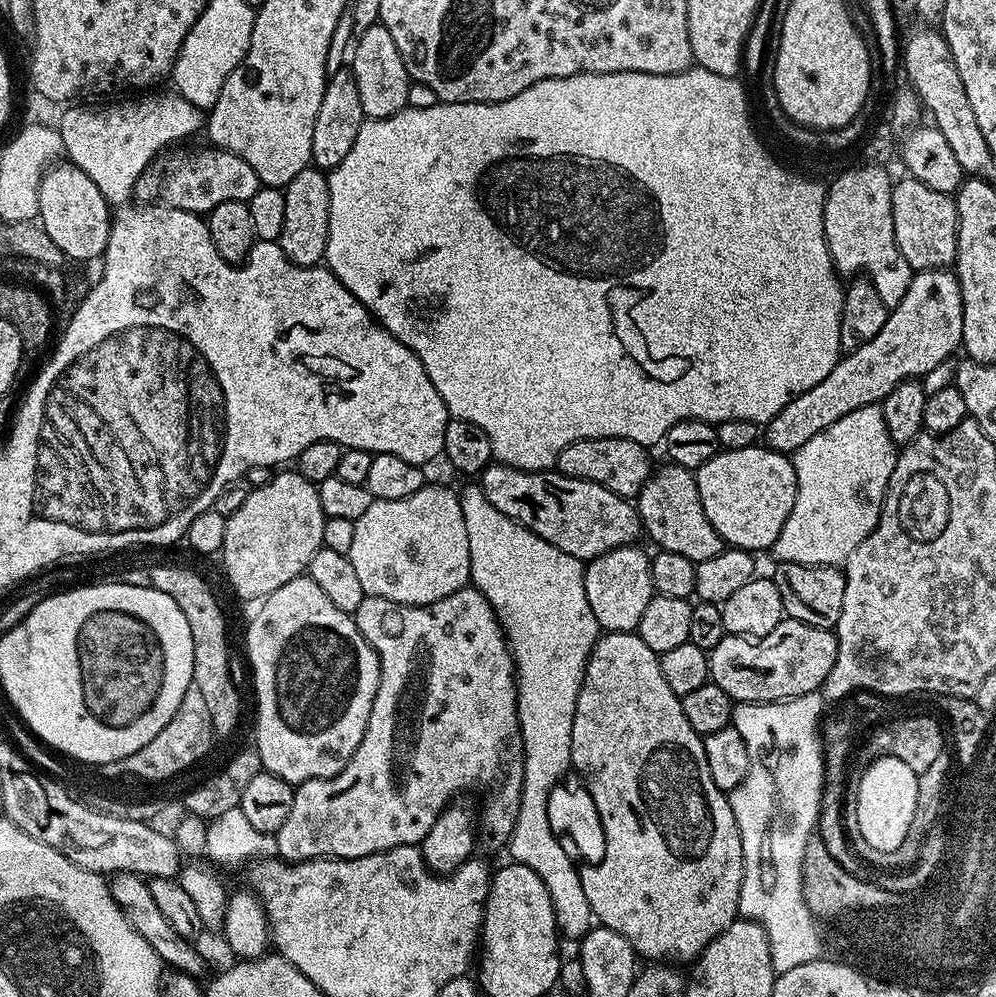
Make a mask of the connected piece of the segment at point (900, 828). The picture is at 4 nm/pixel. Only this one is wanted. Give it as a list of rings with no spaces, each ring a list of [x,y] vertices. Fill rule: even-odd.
[[[883,756],[872,761],[863,769],[860,781],[856,784],[856,813],[858,830],[865,845],[876,852],[896,854],[898,846],[910,830],[910,818],[914,818],[914,806],[918,804],[919,775],[902,762],[902,758]]]

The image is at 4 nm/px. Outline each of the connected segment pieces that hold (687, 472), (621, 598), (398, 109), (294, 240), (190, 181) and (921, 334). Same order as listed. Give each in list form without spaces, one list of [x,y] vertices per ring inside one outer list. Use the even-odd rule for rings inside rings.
[[[664,462],[648,477],[634,503],[643,531],[657,544],[657,549],[682,554],[682,558],[690,558],[694,565],[724,551],[726,545],[723,538],[718,530],[714,530],[714,526],[710,526],[710,518],[706,518],[706,510],[702,510],[702,498],[698,498],[693,469]]]
[[[640,546],[615,548],[598,558],[587,561],[584,569],[586,602],[590,602],[590,610],[594,610],[594,618],[600,623],[604,632],[635,632],[638,622],[642,622],[642,614],[654,595],[652,582],[652,562],[649,553],[644,553]]]
[[[377,22],[363,29],[358,36],[352,56],[350,52],[350,70],[358,82],[358,98],[362,98],[365,117],[377,121],[403,112],[408,102],[410,77],[390,30]]]
[[[315,166],[303,168],[283,189],[286,198],[286,222],[279,238],[284,257],[298,266],[316,266],[324,259],[330,226],[330,186],[328,177]]]
[[[203,146],[184,152],[162,176],[162,200],[169,208],[186,210],[197,214],[207,214],[214,206],[222,206],[222,202],[235,200],[248,201],[262,186],[258,174],[238,158],[238,154],[230,154],[221,148]]]
[[[925,268],[917,271],[902,302],[889,311],[886,326],[858,350],[841,355],[840,360],[810,390],[798,394],[762,428],[762,440],[776,452],[797,452],[814,434],[834,426],[838,418],[854,414],[867,404],[880,404],[894,386],[907,380],[924,378],[952,351],[962,344],[962,290],[955,271],[948,268]]]

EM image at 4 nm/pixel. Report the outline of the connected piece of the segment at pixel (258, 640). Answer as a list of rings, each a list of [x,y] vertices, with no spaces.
[[[306,574],[286,582],[286,586],[278,586],[274,594],[265,596],[259,601],[256,613],[248,624],[248,664],[252,667],[252,680],[256,683],[256,741],[254,747],[260,755],[263,771],[282,778],[287,784],[298,785],[307,780],[321,780],[338,774],[350,762],[354,750],[358,750],[358,742],[362,742],[362,734],[366,734],[366,722],[370,722],[370,710],[374,706],[374,698],[378,694],[380,681],[380,659],[378,654],[366,642],[366,638],[356,625],[353,613],[338,610],[322,589]]]

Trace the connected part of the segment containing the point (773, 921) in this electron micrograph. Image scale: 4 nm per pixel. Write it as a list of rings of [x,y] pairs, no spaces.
[[[814,691],[792,696],[788,700],[770,700],[763,704],[737,703],[733,707],[730,721],[731,727],[742,734],[742,742],[746,742],[752,763],[744,781],[728,796],[742,838],[744,855],[739,915],[745,920],[756,921],[766,930],[766,938],[770,942],[770,958],[778,974],[794,970],[794,966],[819,960],[822,956],[821,929],[803,900],[803,855],[808,840],[816,832],[820,799],[825,788],[822,743],[822,717],[825,712],[826,701],[823,695]]]

